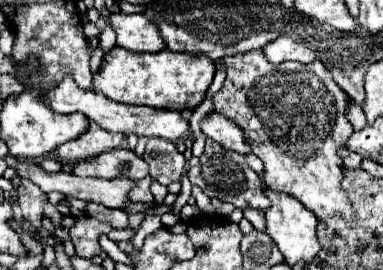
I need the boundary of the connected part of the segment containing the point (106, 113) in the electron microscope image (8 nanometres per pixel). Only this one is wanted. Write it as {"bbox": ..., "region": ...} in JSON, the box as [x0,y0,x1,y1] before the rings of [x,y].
{"bbox":[42,76,194,142],"region":[[[66,76],[56,88],[52,90],[42,90],[44,94],[44,102],[60,112],[60,114],[72,114],[72,112],[82,112],[86,114],[90,120],[98,122],[104,130],[108,132],[120,132],[124,136],[128,134],[136,134],[136,136],[156,136],[156,138],[166,138],[170,142],[176,140],[190,140],[194,142],[194,134],[190,130],[188,120],[182,118],[182,114],[178,110],[158,110],[158,108],[148,108],[148,106],[128,106],[128,104],[118,104],[108,100],[102,94],[96,94],[94,90],[80,90],[76,86],[76,82]]]}

